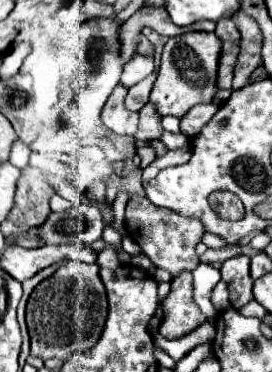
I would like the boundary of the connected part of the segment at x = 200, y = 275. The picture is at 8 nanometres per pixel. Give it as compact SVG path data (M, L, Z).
M199 263L197 271L193 271L193 285L195 285L193 299L207 319L213 319L215 313L217 313L211 299L209 299L209 293L219 283L219 279L221 279L219 269L209 265L209 263Z

